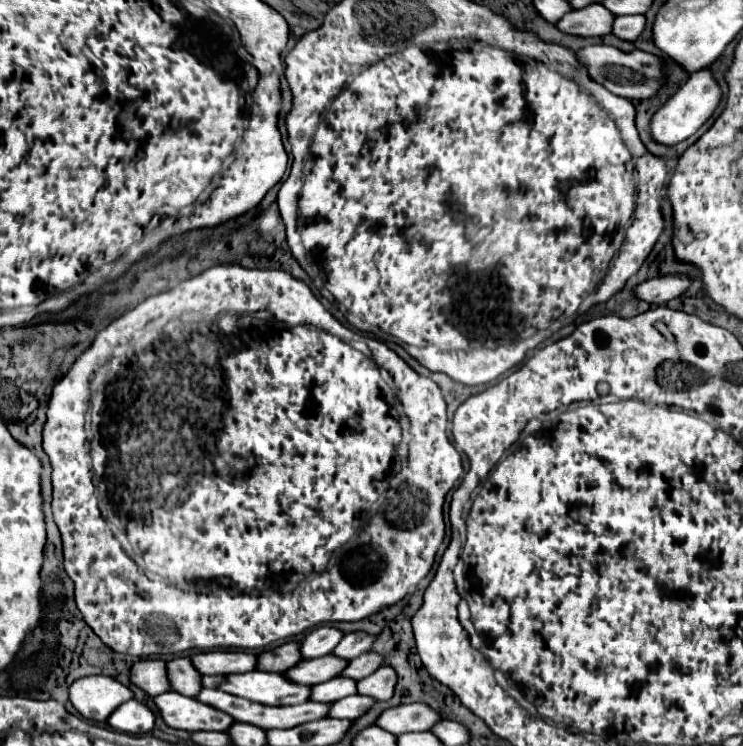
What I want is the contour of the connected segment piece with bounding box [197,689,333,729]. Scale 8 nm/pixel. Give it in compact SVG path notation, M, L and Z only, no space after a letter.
M203 689L199 695L197 695L199 701L219 709L219 711L225 711L229 713L235 721L241 721L241 723L251 723L251 725L257 725L257 727L263 727L263 729L289 729L289 727L295 727L295 725L301 725L301 723L307 723L307 721L315 721L319 717L327 717L329 711L331 711L331 705L333 703L319 703L319 701L307 701L303 705L291 705L291 707L271 707L271 705L259 705L255 701L247 701L245 697L231 697L229 693L223 693L221 689Z

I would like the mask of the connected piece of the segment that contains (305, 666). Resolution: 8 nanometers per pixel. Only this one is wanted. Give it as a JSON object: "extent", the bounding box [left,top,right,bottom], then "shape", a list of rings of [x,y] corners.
{"extent":[285,653,349,685],"shape":[[[329,653],[327,657],[317,657],[311,661],[297,663],[285,675],[291,677],[291,681],[295,681],[295,683],[317,685],[317,683],[325,683],[327,679],[335,679],[337,675],[341,675],[345,665],[349,665],[347,659],[341,659],[341,657],[335,657],[333,653]]]}

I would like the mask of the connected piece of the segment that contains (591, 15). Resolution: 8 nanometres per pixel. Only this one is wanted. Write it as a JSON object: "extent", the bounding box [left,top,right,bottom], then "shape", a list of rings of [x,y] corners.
{"extent":[557,3,615,37],"shape":[[[591,3],[583,9],[575,9],[563,15],[563,19],[557,23],[557,29],[581,37],[601,37],[611,33],[613,21],[615,15],[609,9],[603,9],[601,3]]]}

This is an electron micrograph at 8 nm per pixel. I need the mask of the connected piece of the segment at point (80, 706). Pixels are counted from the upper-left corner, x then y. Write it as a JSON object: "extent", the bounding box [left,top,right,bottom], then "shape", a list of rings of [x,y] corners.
{"extent":[69,675,133,721],"shape":[[[93,675],[77,679],[69,687],[73,707],[93,721],[107,721],[107,717],[125,701],[133,699],[133,691],[113,677]]]}

